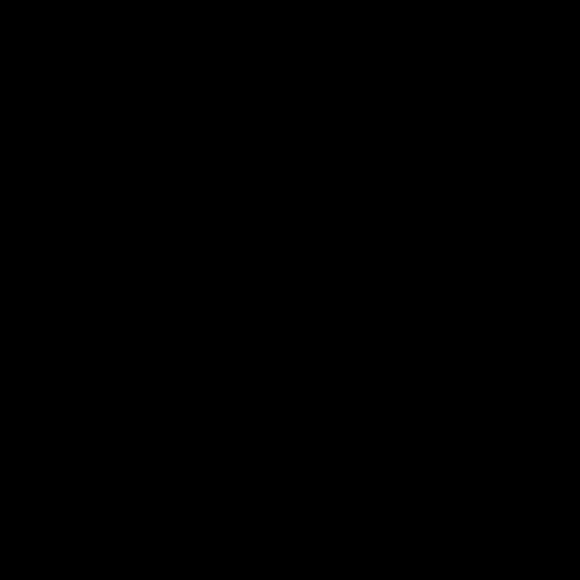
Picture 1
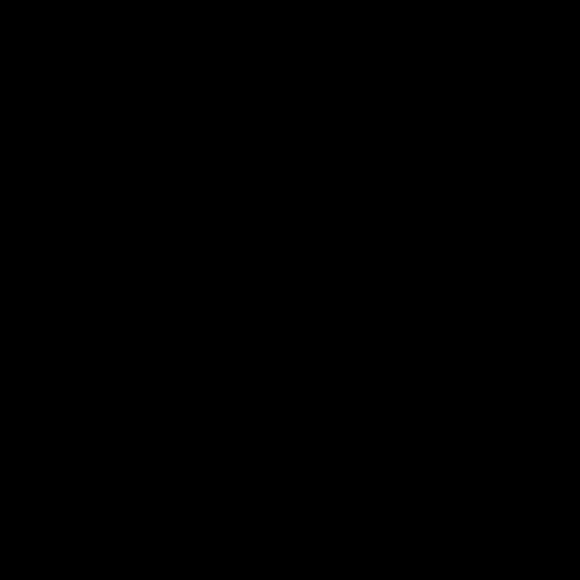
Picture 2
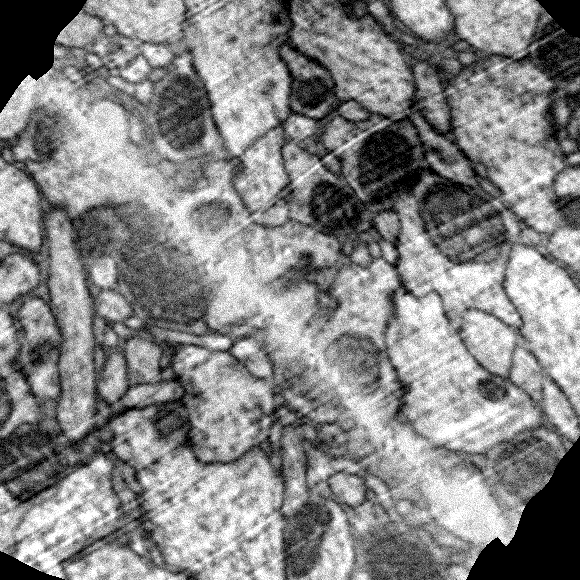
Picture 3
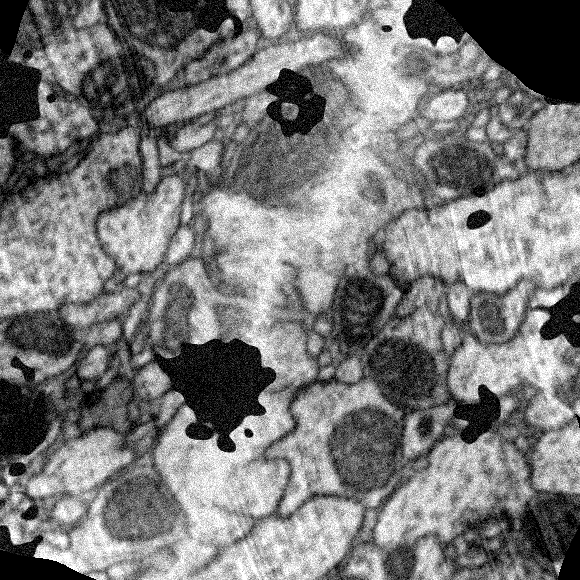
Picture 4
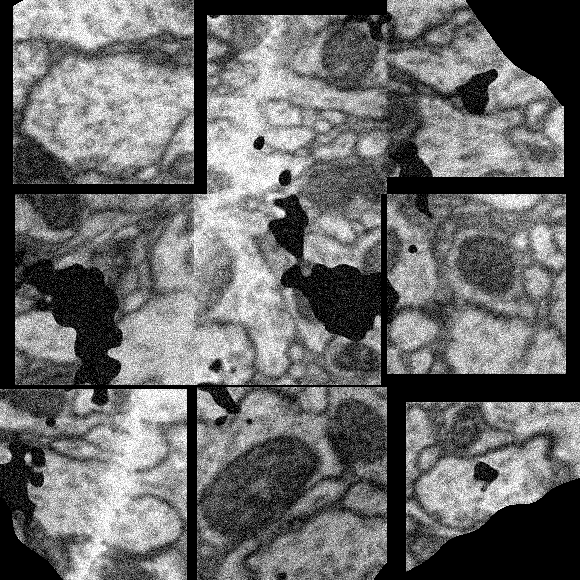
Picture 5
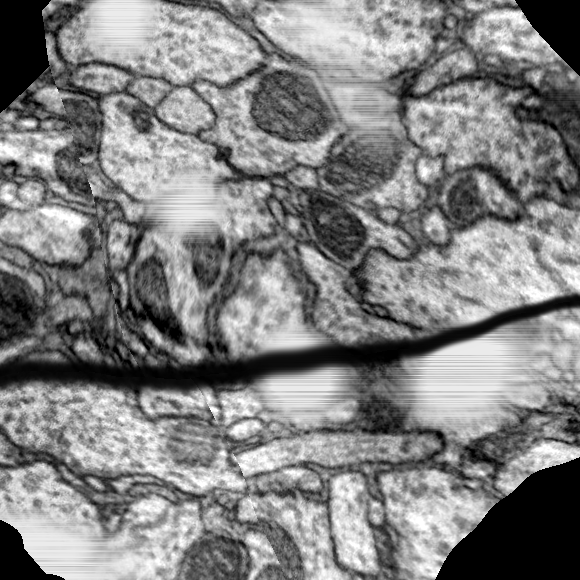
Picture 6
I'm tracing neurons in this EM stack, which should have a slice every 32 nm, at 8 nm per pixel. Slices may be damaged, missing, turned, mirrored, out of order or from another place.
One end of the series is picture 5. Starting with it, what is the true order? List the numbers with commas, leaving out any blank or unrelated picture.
5, 3, 4, 6

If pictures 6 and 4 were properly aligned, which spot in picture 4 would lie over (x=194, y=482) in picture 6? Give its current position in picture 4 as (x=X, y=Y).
(x=101, y=145)

